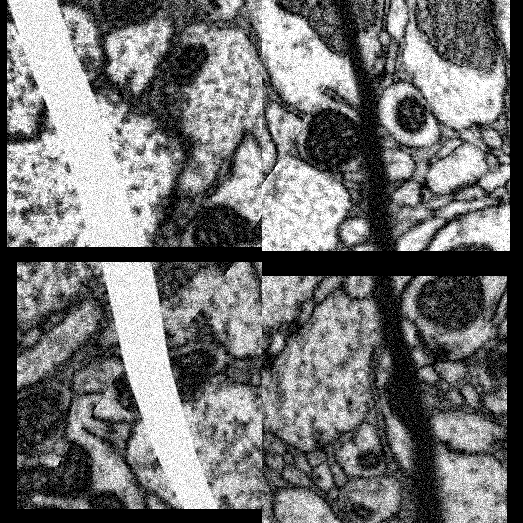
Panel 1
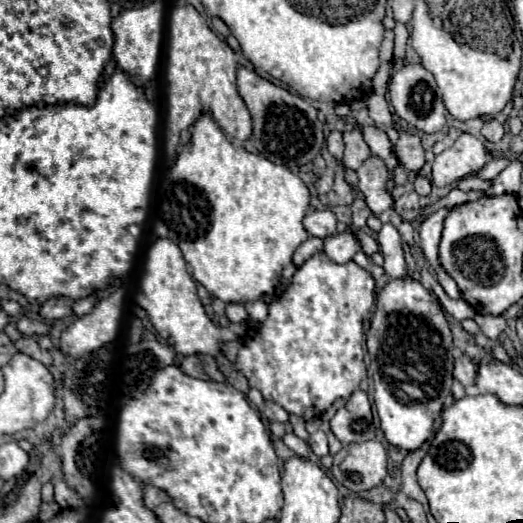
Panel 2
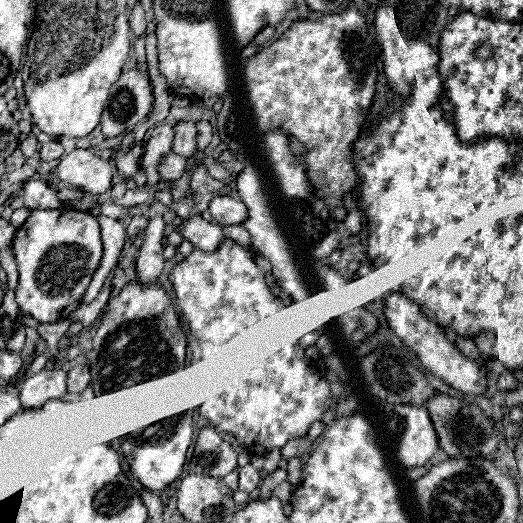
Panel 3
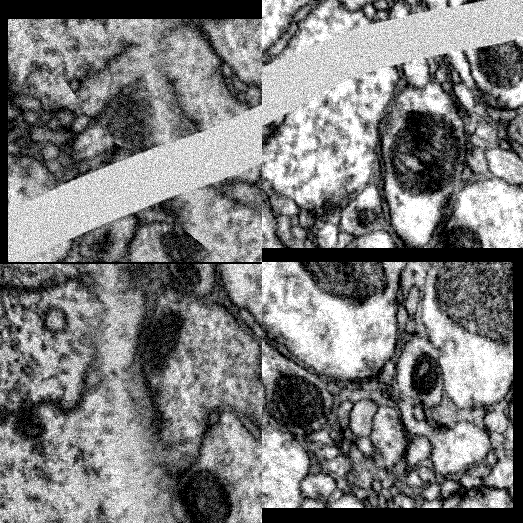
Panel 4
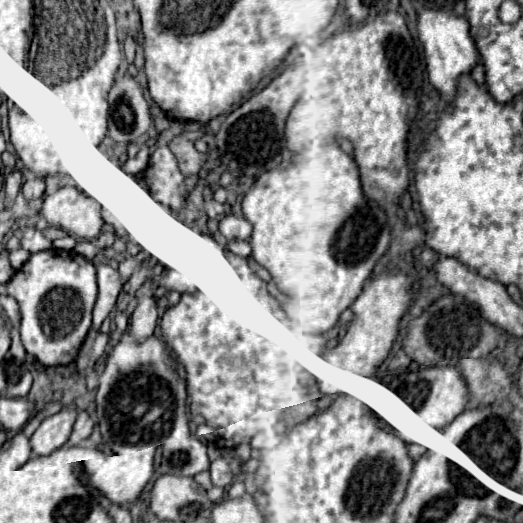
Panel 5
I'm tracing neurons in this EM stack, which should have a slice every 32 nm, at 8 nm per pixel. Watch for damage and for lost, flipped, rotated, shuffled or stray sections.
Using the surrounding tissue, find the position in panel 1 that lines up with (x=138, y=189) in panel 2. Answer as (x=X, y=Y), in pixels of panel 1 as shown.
(x=76, y=222)

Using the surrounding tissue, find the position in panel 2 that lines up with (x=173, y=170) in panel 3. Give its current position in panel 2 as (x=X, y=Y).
(x=368, y=179)

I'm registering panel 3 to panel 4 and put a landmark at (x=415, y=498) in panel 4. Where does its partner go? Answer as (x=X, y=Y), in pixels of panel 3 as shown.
(x=126, y=216)

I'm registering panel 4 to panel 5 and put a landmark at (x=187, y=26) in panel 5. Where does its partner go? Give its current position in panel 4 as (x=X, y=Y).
(x=352, y=287)

